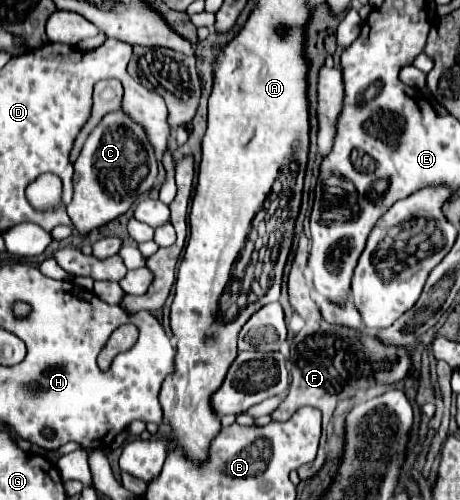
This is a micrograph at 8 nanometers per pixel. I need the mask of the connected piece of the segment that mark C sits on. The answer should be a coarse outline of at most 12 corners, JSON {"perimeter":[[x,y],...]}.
{"perimeter":[[108,112],[74,162],[80,234],[122,216],[158,176],[142,124]]}

